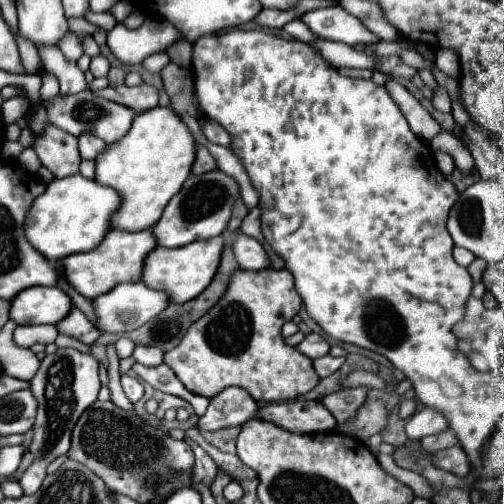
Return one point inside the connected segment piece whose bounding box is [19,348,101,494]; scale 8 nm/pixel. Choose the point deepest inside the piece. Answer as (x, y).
(67, 383)

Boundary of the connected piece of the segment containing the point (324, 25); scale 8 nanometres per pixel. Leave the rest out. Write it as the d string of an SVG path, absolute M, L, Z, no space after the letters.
M341 6L333 8L319 8L311 10L301 16L301 20L319 36L325 40L343 42L349 46L357 44L372 44L378 41L361 21L354 16L349 16Z

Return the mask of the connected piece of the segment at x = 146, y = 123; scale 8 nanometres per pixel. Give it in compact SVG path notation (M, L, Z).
M151 108L135 116L131 130L117 142L105 146L95 158L95 180L119 192L121 204L111 218L111 228L145 230L161 216L165 204L177 194L191 172L195 160L195 140L189 128L171 108Z

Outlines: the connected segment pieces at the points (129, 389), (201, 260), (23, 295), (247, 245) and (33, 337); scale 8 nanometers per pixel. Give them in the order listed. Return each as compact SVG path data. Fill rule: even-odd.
M123 374L121 376L121 386L123 386L123 392L127 394L127 398L131 402L137 402L143 396L143 384L137 378L133 378L133 376Z
M215 236L201 242L191 242L189 246L181 248L153 248L143 264L143 276L141 282L153 290L161 290L169 294L169 300L173 304L183 304L195 296L199 296L211 282L217 266L219 256L223 248L223 238Z
M25 288L11 300L9 318L15 324L57 324L71 310L71 298L59 288Z
M237 234L235 242L233 242L233 254L235 254L235 260L237 260L237 264L241 268L261 270L261 268L269 266L269 260L265 256L263 246L255 238L251 238L251 236Z
M17 326L13 334L13 342L21 348L31 348L33 344L51 344L55 338L55 326Z

